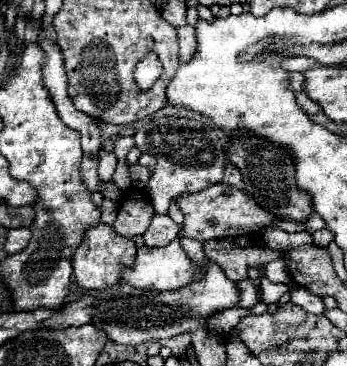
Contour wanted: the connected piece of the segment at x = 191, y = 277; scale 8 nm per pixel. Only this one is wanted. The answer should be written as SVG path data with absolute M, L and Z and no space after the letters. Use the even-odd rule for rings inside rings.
M175 238L171 244L167 244L163 248L149 248L149 246L139 248L137 260L135 260L133 268L125 268L123 280L139 290L165 292L165 290L179 290L179 288L199 280L203 276L203 272L205 272L205 266L199 266L197 262L193 262L181 248L179 238Z

